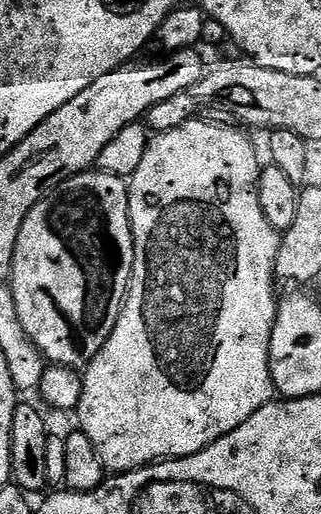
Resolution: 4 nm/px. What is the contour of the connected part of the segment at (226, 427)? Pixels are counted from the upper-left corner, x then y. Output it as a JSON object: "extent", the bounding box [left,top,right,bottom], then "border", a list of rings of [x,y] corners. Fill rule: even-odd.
{"extent":[75,121,281,472],"border":[[[190,121],[179,125],[179,129],[171,129],[162,135],[154,134],[149,140],[147,153],[143,153],[143,162],[128,180],[129,220],[133,226],[135,245],[133,276],[129,282],[129,293],[125,297],[125,307],[121,310],[111,337],[107,337],[107,345],[103,345],[100,353],[84,368],[85,392],[75,412],[75,418],[81,422],[78,423],[80,431],[88,437],[91,445],[95,445],[95,453],[99,453],[99,461],[103,461],[106,472],[137,471],[140,467],[148,467],[150,463],[182,459],[199,453],[215,441],[227,437],[227,433],[239,429],[243,421],[247,421],[260,407],[274,398],[275,388],[269,372],[269,350],[279,306],[279,295],[273,292],[273,270],[281,235],[268,223],[260,209],[257,181],[263,163],[257,160],[256,145],[244,133],[246,134],[237,125]]]}

